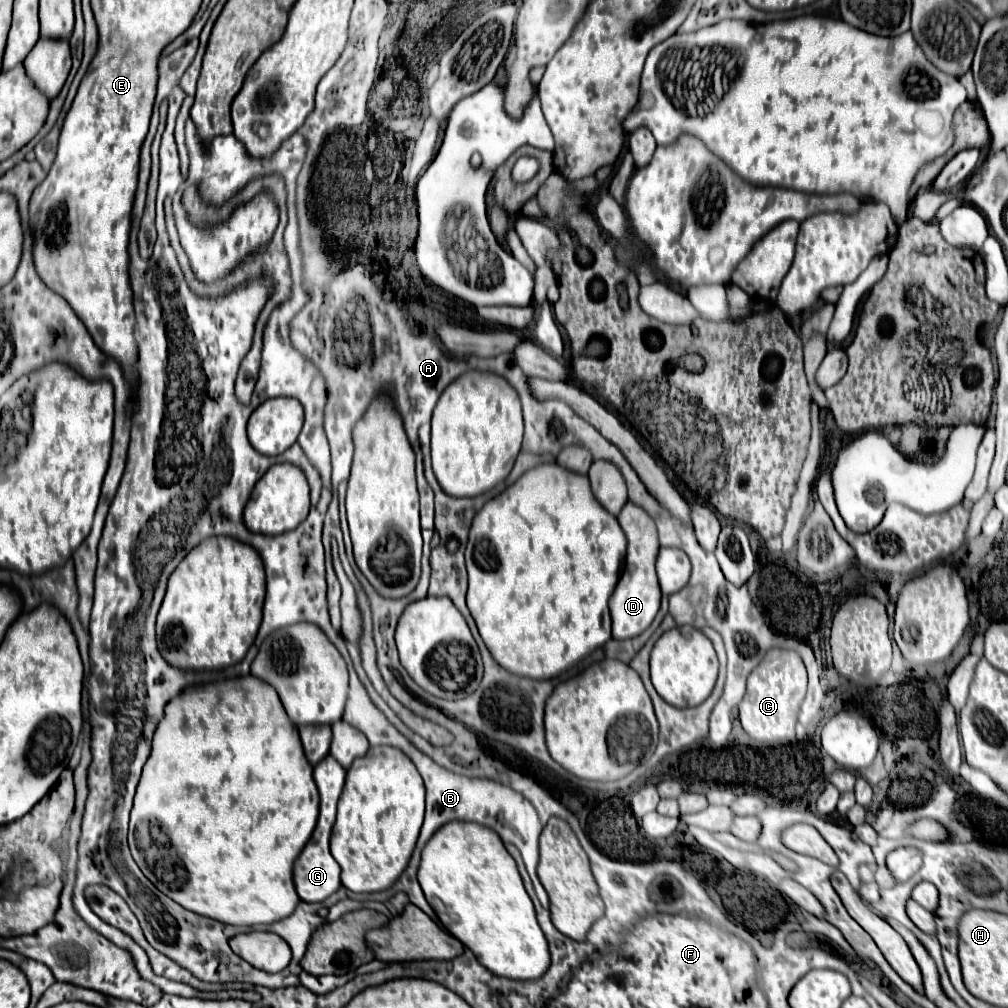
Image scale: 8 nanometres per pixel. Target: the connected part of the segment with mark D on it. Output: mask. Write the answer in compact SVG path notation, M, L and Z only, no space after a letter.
M628 502L622 512L618 514L618 524L622 526L626 540L628 540L628 554L624 572L620 582L610 598L610 614L612 614L612 638L614 640L628 640L640 636L654 620L660 608L660 586L654 570L654 562L658 556L658 534L654 520L640 508Z

